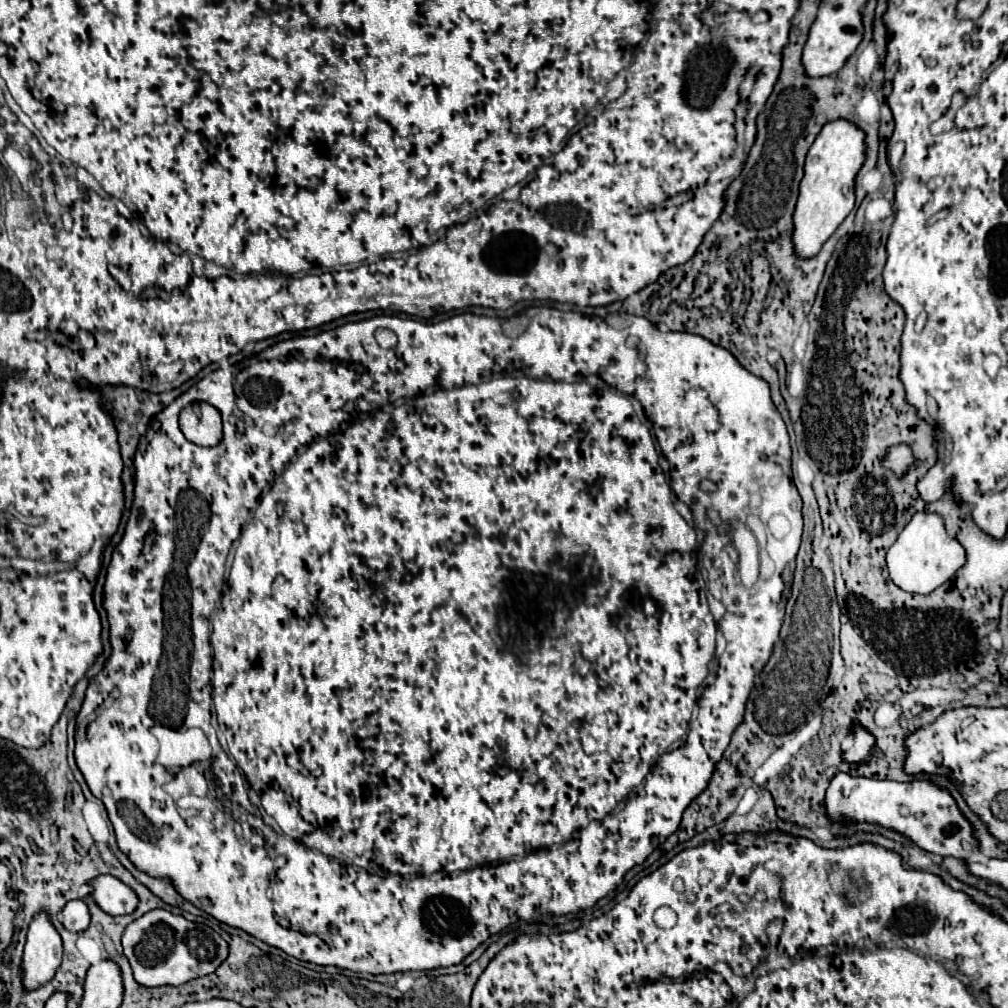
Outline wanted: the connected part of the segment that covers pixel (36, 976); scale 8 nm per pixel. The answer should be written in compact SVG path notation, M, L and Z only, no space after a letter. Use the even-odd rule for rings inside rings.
M41 911L33 917L27 933L25 953L23 953L23 985L25 989L37 989L49 979L53 979L57 967L61 965L63 941L57 933L51 917Z

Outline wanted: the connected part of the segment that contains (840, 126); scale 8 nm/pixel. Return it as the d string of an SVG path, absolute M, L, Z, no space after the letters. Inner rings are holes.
M847 119L827 123L811 145L805 161L805 177L799 187L799 199L793 215L795 253L803 259L819 253L821 245L835 233L841 221L855 207L855 177L867 155L865 131Z

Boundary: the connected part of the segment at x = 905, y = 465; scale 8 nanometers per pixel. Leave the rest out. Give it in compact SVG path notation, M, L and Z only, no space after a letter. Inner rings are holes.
M897 445L887 451L885 467L893 469L897 475L903 475L913 465L913 453L907 445Z

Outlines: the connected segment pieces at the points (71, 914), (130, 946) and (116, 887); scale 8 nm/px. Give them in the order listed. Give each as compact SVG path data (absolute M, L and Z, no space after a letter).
M81 899L69 901L63 907L63 925L65 925L65 929L69 929L73 933L81 933L89 927L89 921L91 921L89 907Z
M153 909L129 923L121 943L125 957L133 967L135 981L145 987L183 985L191 979L213 973L229 955L229 945L217 931L165 909Z
M99 875L91 881L93 899L109 915L129 915L137 909L137 893L113 875Z

